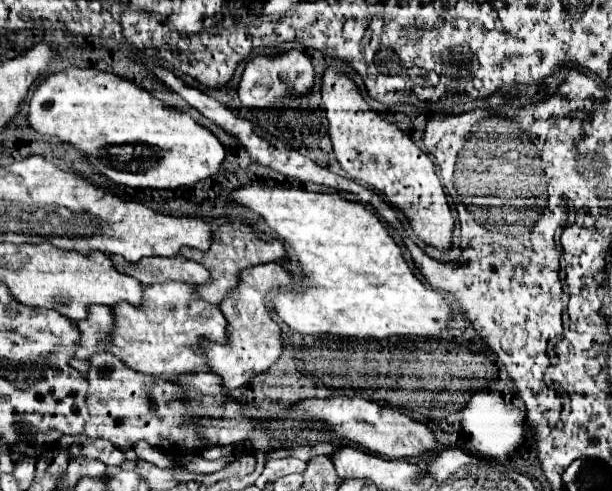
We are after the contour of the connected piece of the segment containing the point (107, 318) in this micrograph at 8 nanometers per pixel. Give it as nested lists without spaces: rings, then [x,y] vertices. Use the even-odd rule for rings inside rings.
[[[90,305],[88,317],[78,321],[76,327],[80,331],[80,341],[76,347],[76,359],[88,359],[92,353],[102,351],[104,341],[110,337],[110,329],[114,325],[114,313],[106,305]]]

